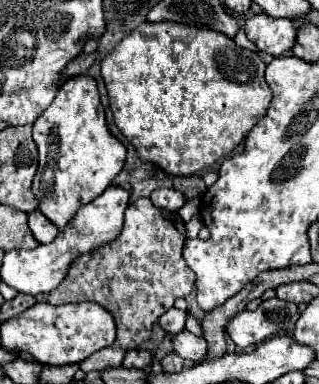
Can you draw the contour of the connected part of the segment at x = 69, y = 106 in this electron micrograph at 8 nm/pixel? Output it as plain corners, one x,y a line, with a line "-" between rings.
86,74
64,80
54,102
34,122
34,142
38,146
40,164
38,164
38,172
34,176
32,188
40,200
42,214
48,220
52,220
58,228
64,228
66,222
70,222
70,218
82,204
88,204
90,200
100,196
112,184
112,180
122,170
124,158
126,158
126,148
108,130
108,124
104,118
104,108
100,104
98,84
92,76
86,76

